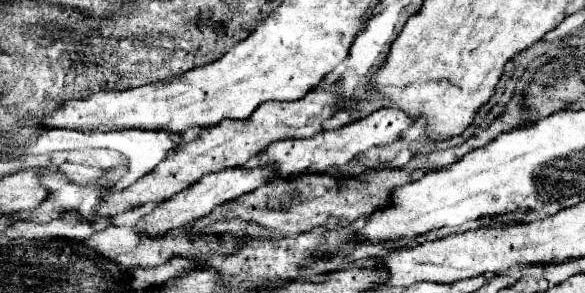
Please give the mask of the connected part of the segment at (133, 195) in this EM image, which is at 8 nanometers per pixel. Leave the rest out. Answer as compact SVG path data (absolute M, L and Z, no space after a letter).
M330 84L328 88L314 88L296 102L264 102L246 120L224 120L218 126L204 128L196 140L176 144L174 154L166 156L152 172L144 174L124 190L106 194L96 208L96 216L110 220L112 216L132 210L136 206L144 206L150 202L154 204L164 202L174 194L186 190L194 182L198 182L204 174L244 166L252 156L260 154L272 142L290 138L310 138L318 134L322 130L324 120L332 118L336 112L336 102L340 100L336 88L338 84Z

